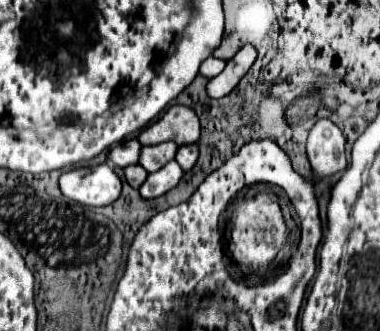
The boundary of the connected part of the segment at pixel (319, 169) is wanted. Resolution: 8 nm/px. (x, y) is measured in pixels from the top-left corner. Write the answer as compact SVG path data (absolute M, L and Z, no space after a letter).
M323 118L311 128L307 140L307 156L317 176L331 176L347 168L345 138L331 120Z

